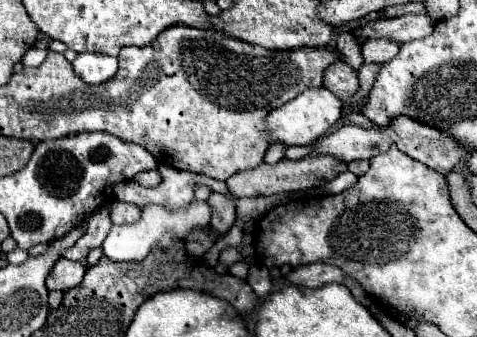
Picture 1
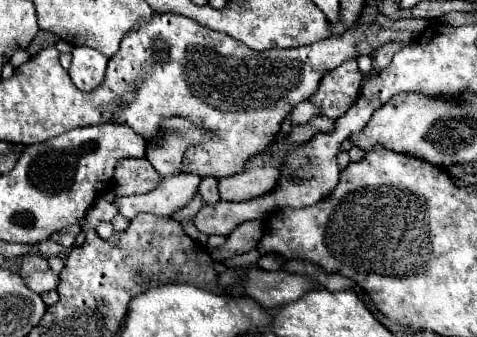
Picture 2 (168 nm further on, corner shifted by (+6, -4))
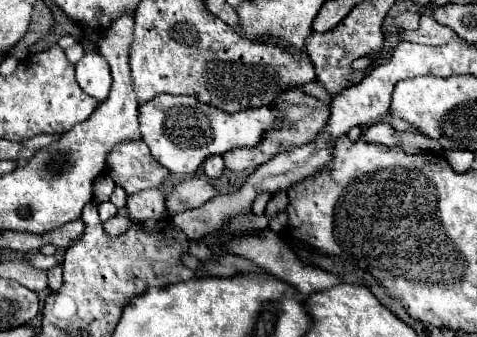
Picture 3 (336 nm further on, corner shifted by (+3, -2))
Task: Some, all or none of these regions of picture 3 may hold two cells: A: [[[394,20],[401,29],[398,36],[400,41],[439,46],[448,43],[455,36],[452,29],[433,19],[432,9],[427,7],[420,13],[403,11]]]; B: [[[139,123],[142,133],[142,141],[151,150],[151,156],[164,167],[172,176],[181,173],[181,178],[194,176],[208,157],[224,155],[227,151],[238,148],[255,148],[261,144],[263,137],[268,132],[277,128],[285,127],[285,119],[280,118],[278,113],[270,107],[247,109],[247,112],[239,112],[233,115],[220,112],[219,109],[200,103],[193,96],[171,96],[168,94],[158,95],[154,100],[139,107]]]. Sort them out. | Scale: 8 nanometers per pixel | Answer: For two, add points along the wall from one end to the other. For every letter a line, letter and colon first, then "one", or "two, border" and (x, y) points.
A: two, border (420, 13), (416, 28), (401, 30)
B: one

